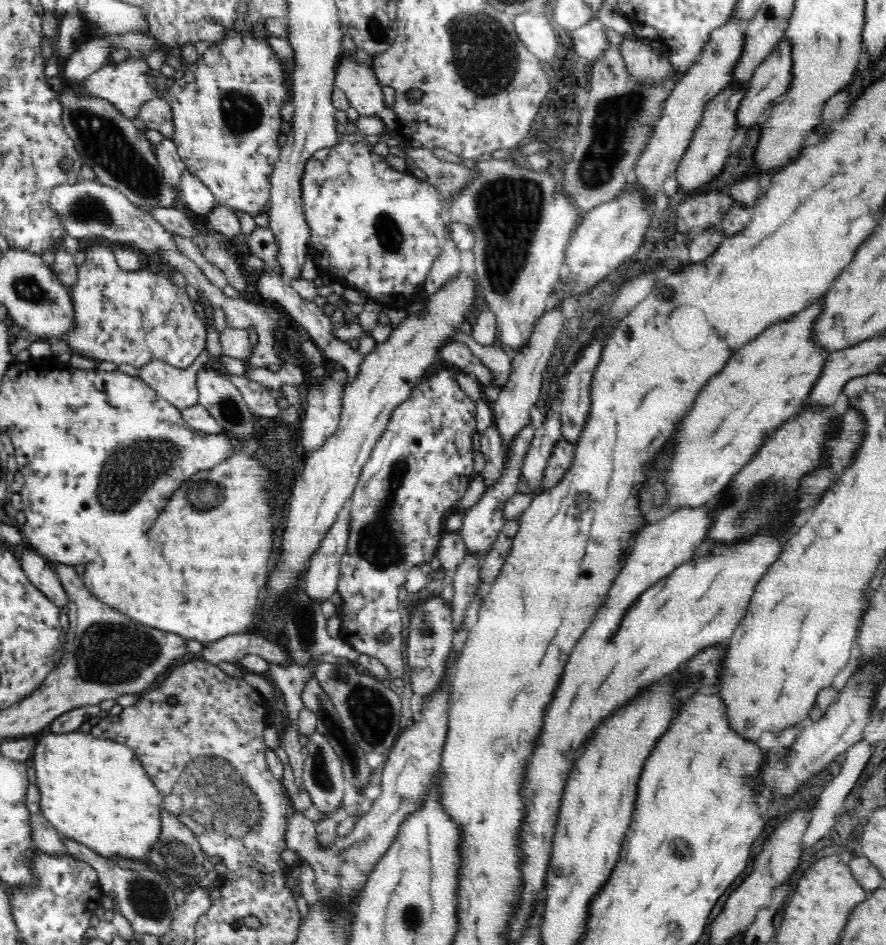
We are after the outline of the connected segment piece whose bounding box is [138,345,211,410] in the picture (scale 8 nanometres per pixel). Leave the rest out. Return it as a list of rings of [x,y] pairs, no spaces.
[[[206,345],[194,364],[186,369],[174,368],[161,360],[150,360],[142,368],[138,368],[138,372],[139,377],[164,400],[179,410],[184,410],[199,403],[196,374],[209,362],[211,358]]]

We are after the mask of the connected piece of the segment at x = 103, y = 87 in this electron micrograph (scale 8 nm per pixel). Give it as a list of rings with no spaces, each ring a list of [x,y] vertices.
[[[132,54],[122,63],[100,63],[95,67],[93,74],[83,81],[81,92],[88,96],[108,100],[122,116],[134,119],[147,100],[165,96],[167,80],[168,78],[163,76],[160,71],[152,70],[144,58]]]

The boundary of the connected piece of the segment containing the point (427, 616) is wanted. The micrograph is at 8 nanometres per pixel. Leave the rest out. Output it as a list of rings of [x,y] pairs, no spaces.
[[[440,595],[418,601],[412,606],[408,630],[406,658],[410,667],[412,692],[424,698],[432,694],[445,678],[452,640],[455,638],[450,603],[446,603]]]

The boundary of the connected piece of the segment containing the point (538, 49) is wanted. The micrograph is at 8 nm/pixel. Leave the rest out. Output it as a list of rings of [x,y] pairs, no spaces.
[[[525,12],[514,16],[513,25],[520,41],[526,49],[532,52],[539,60],[552,62],[556,56],[556,36],[550,22],[544,16],[536,17]]]

